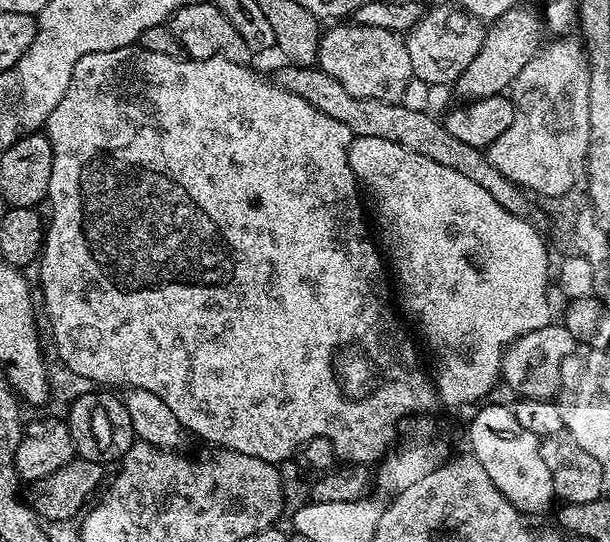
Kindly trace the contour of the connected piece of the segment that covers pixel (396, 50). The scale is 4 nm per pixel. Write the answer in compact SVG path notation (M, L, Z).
M354 21L347 22L328 26L331 28L322 32L318 67L329 73L329 77L337 80L348 93L353 93L353 97L400 102L405 93L405 85L409 85L413 77L406 38L397 31L377 29L373 25L361 25Z

